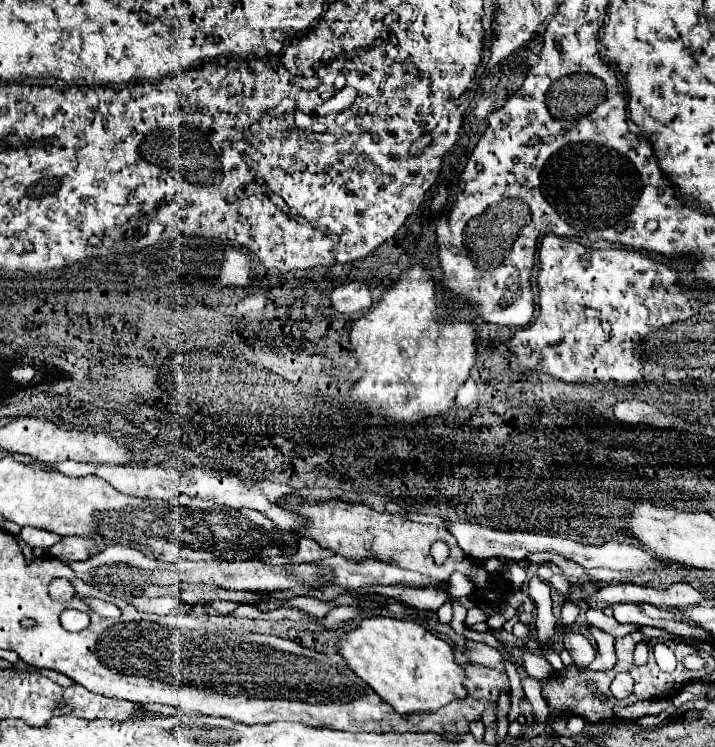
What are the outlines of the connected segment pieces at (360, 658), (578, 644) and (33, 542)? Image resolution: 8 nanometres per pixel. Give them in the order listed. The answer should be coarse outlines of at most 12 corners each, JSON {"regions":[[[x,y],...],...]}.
{"regions":[[[367,617],[339,655],[397,713],[463,699],[447,641]],[[567,632],[565,648],[579,667],[588,667],[595,650],[581,634]],[[33,527],[21,537],[29,547],[50,548],[61,537]]]}

